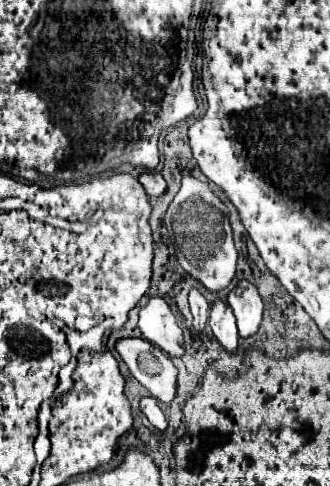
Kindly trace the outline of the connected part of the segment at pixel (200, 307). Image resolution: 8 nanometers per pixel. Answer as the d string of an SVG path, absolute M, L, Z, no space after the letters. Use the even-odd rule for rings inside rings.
M193 288L189 292L189 306L191 306L191 314L193 314L193 326L195 330L205 330L207 326L207 316L209 316L209 302L207 298L201 294L199 288Z

